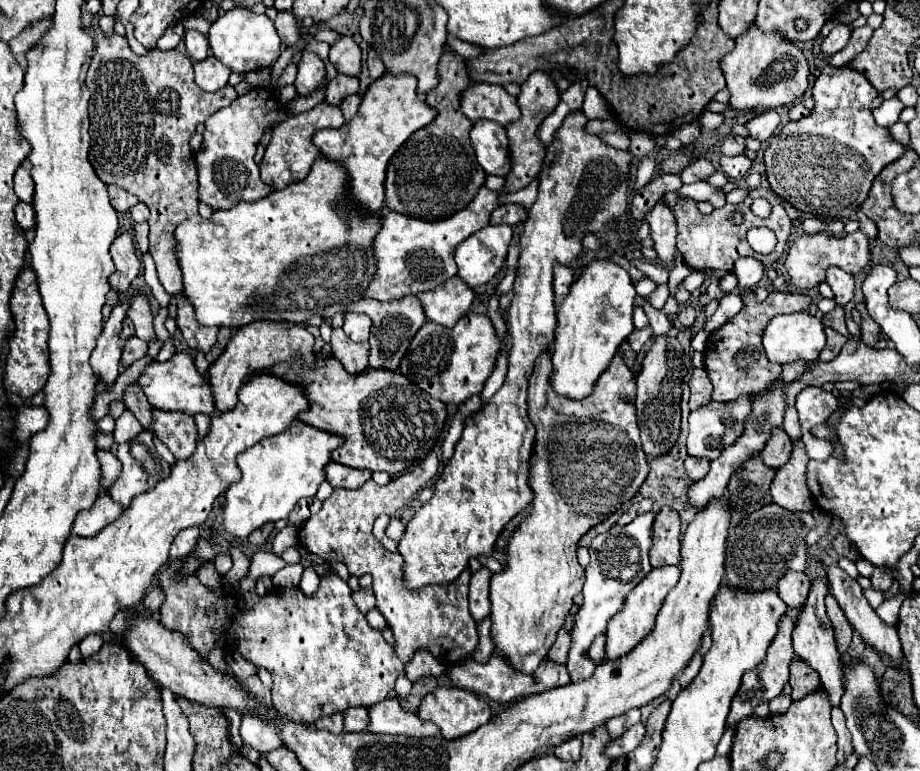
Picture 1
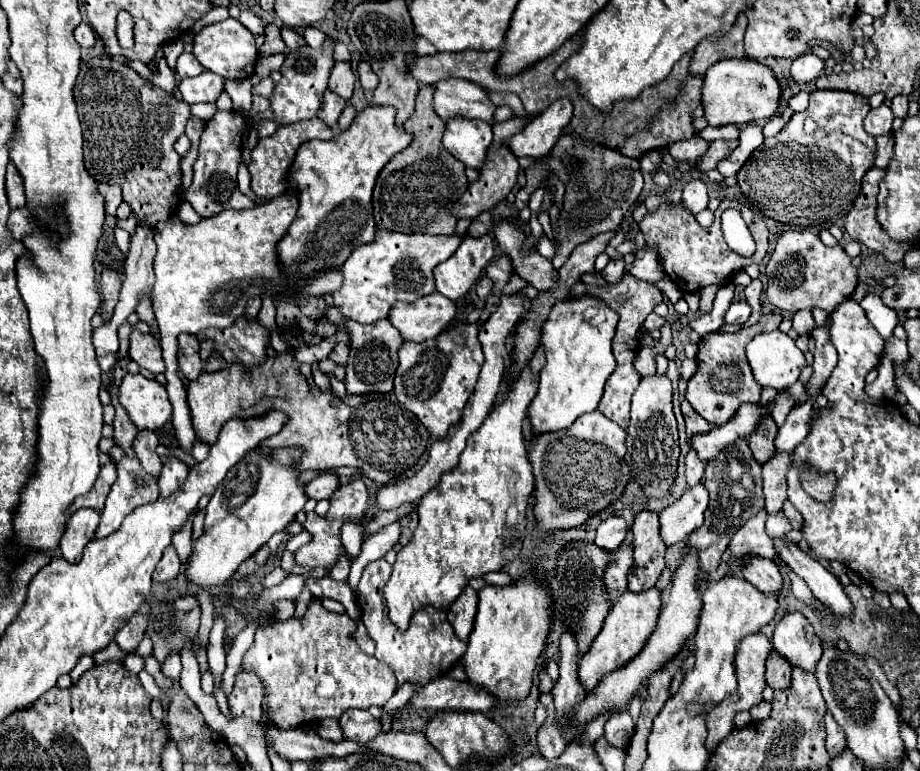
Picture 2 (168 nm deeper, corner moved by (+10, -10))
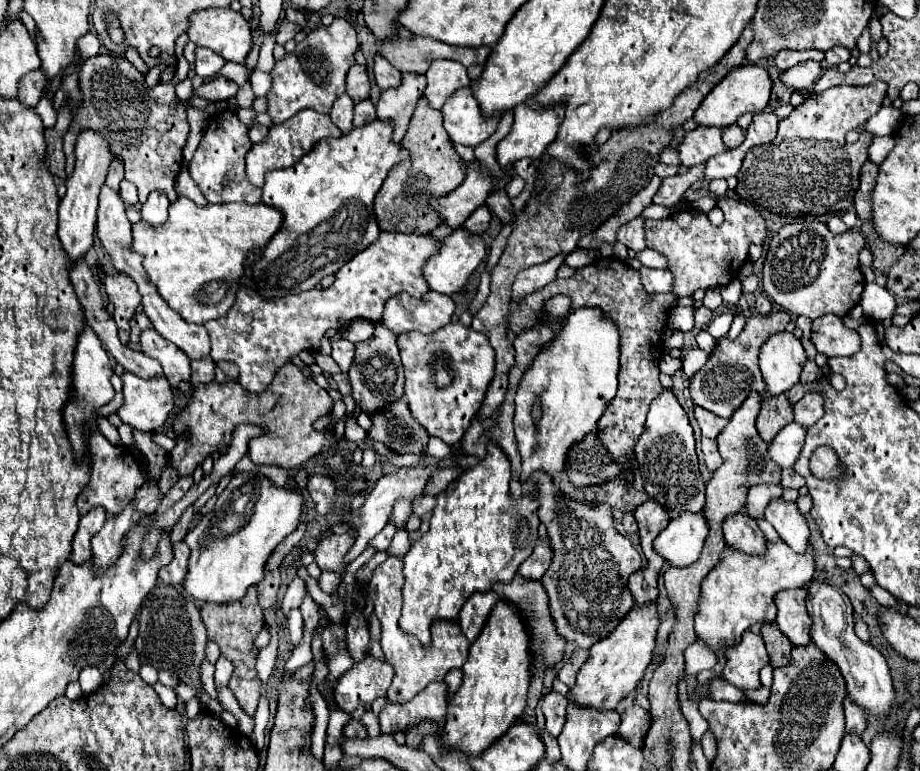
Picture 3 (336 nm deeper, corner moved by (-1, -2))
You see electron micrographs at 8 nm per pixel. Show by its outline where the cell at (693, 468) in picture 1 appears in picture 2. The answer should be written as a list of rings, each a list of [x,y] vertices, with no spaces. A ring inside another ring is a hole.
[[[690,450],[690,452],[688,452],[688,456],[684,458],[684,464],[686,464],[686,484],[692,488],[694,484],[698,484],[698,482],[702,480],[706,464],[704,464],[704,462],[700,462],[700,460],[698,460],[698,456],[696,456],[692,450]]]

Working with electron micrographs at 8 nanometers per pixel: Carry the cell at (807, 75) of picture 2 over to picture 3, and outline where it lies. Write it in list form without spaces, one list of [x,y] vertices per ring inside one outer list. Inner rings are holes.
[[[807,60],[807,62],[801,62],[797,66],[791,66],[787,70],[783,70],[779,74],[779,80],[793,92],[803,92],[807,90],[817,78],[821,76],[821,66],[819,62],[813,62],[813,60]]]

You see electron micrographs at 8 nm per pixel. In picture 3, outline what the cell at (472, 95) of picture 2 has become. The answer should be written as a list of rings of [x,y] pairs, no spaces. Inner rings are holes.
[[[435,60],[425,74],[427,88],[423,96],[429,100],[431,108],[441,108],[445,100],[459,88],[469,86],[469,76],[463,64],[455,60]]]

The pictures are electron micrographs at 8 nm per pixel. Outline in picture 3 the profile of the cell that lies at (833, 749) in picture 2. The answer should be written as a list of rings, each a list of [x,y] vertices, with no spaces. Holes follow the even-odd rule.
[[[847,696],[845,698],[845,732],[861,734],[865,726],[867,726],[867,712],[863,712],[863,708],[859,708],[859,704],[855,704]]]

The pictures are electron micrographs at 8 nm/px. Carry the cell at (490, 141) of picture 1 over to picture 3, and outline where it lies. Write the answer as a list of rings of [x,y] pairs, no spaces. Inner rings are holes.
[[[461,88],[451,94],[441,108],[445,130],[453,142],[463,146],[477,146],[485,142],[497,128],[499,116],[485,118],[479,110],[477,100],[473,98],[469,88]]]

